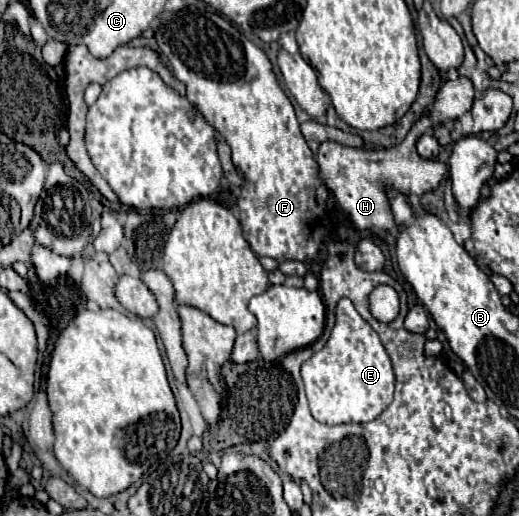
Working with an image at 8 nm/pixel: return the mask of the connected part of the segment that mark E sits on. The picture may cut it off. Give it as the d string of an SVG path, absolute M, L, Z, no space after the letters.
M350 299L338 301L336 325L328 343L302 365L302 379L312 417L326 425L366 423L392 401L394 373L378 333L360 317Z

